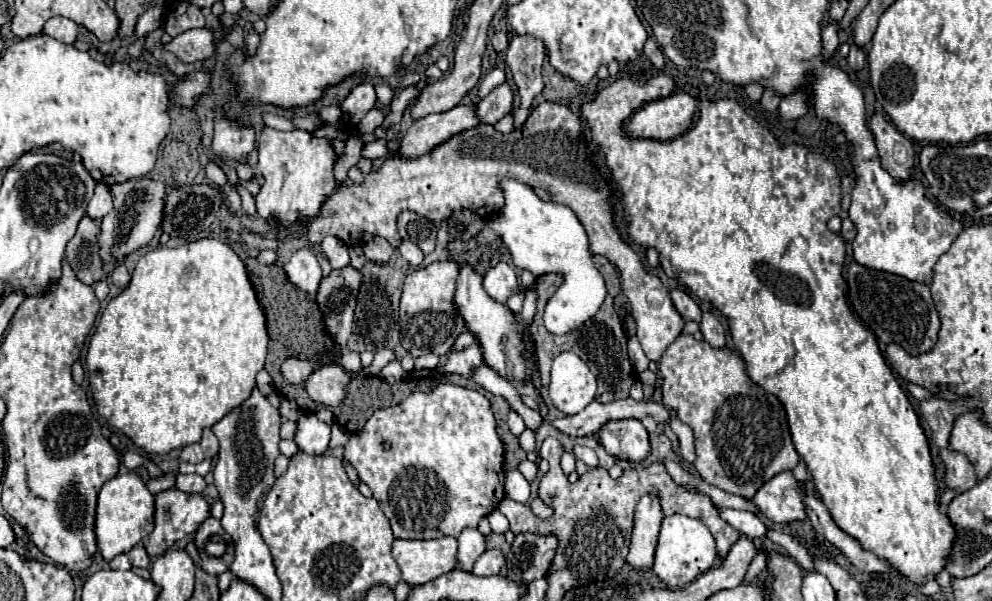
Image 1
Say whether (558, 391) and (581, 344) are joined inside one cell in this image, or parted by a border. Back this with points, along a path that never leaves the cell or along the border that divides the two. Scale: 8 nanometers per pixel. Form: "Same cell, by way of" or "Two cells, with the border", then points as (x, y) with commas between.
Two cells, with the border (545, 391), (551, 380), (551, 365), (554, 358), (560, 352), (570, 351), (580, 356), (588, 364), (592, 374), (595, 374), (597, 378), (595, 399)

